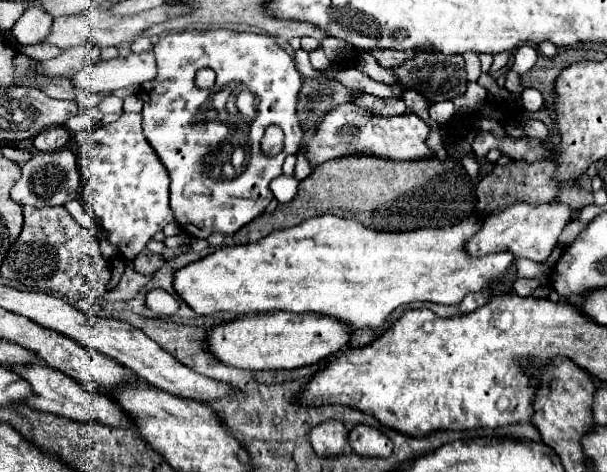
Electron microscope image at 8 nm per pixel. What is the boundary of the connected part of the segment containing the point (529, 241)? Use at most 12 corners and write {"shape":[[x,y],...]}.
{"shape":[[517,203],[487,215],[471,255],[545,261],[573,209]]}

